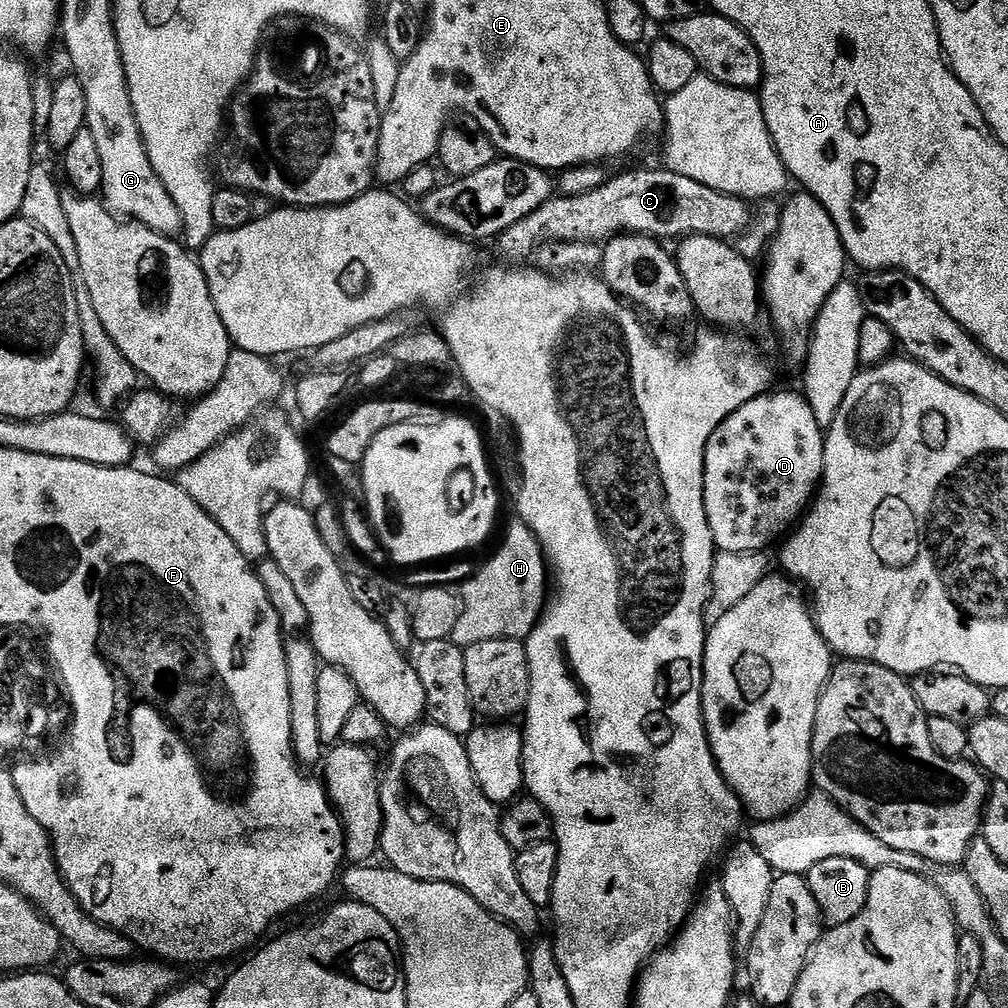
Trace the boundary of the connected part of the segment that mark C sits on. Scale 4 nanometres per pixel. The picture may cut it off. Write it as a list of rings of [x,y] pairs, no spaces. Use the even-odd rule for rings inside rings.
[[[667,170],[624,172],[613,180],[612,177],[605,179],[602,186],[581,196],[560,194],[547,200],[534,214],[510,226],[510,230],[499,237],[498,244],[501,254],[508,259],[505,261],[524,262],[545,242],[607,242],[621,234],[653,238],[713,236],[731,241],[747,230],[752,218],[749,201],[710,190],[710,186],[694,182],[694,178],[682,178],[682,174]]]

